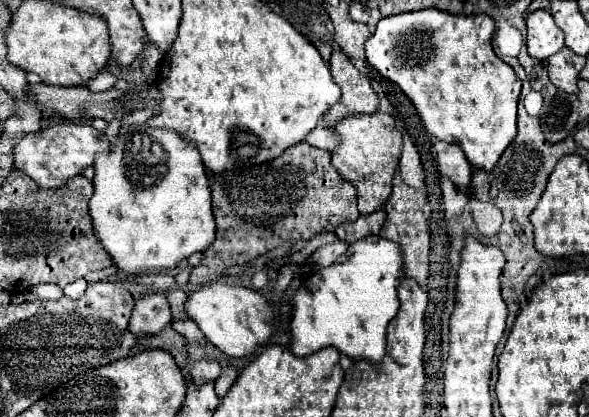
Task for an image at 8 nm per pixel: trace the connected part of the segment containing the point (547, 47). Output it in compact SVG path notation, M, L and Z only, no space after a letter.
M536 10L526 16L526 44L528 54L536 60L546 60L564 46L564 34L554 24L554 18L548 10Z

